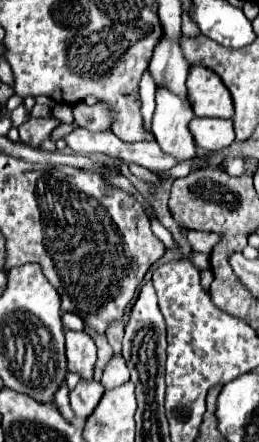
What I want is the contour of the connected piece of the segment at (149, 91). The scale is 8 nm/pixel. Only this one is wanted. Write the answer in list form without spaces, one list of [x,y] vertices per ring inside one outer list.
[[[149,69],[143,73],[141,77],[141,111],[143,111],[143,119],[145,119],[145,127],[151,127],[151,115],[155,109],[155,81],[149,73]]]

